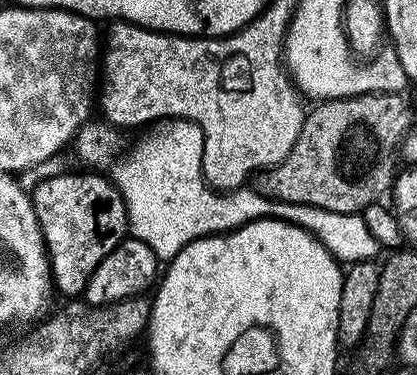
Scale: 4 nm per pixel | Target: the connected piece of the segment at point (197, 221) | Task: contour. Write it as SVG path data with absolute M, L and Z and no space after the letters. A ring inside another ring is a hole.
M173 120L158 128L161 129L139 141L133 149L130 147L111 168L111 179L125 203L128 235L151 246L158 261L175 259L188 244L204 236L222 235L262 219L283 220L310 232L335 260L343 264L373 260L377 258L377 252L380 253L380 245L372 237L364 217L358 213L339 214L303 203L283 203L267 199L255 188L247 186L232 192L219 192L205 181L205 139L201 127L190 120Z

